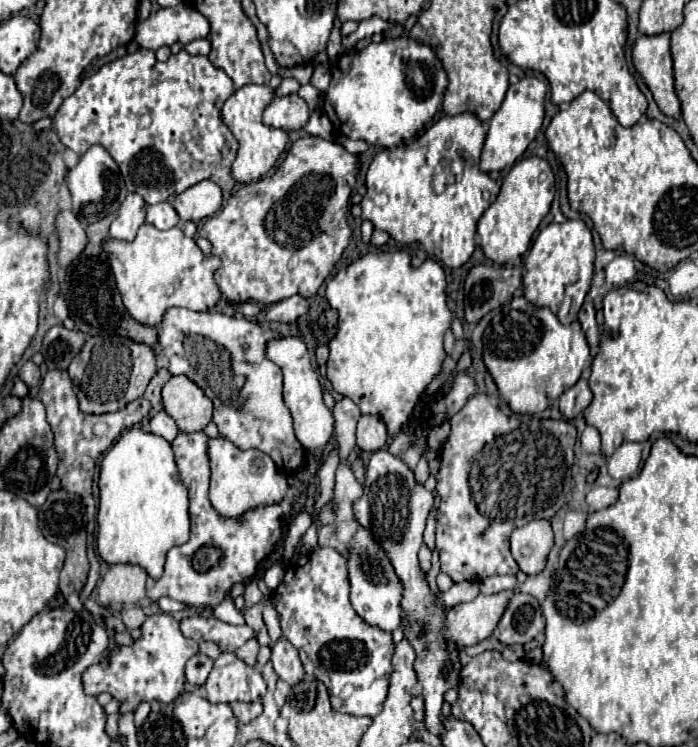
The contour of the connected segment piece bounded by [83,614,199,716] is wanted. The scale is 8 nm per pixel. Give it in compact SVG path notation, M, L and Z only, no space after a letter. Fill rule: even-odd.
M153 614L143 622L143 636L139 640L131 646L121 646L119 652L109 650L107 666L97 664L85 670L85 692L93 696L99 692L109 692L121 704L119 716L135 712L141 702L157 700L161 704L171 704L185 692L185 664L195 654L199 654L199 642L183 636L177 620L169 614Z

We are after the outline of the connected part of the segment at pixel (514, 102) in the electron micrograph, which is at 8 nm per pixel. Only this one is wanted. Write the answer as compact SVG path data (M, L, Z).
M521 78L517 84L511 84L507 90L507 96L501 104L501 108L493 114L489 120L489 130L485 138L485 146L481 152L481 170L503 170L507 166L513 166L513 162L523 156L529 142L537 136L543 116L545 116L545 82L537 78Z

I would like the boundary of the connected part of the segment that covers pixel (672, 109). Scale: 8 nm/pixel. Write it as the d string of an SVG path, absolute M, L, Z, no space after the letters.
M669 34L639 36L633 46L633 66L649 86L659 110L665 116L681 118L673 80L673 58L669 52Z

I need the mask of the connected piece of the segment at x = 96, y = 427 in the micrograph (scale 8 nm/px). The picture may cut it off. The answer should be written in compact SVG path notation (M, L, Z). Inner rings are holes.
M49 370L43 376L41 390L39 390L39 400L47 408L47 422L51 424L51 430L55 434L55 446L59 454L59 468L57 476L61 478L61 488L79 496L89 496L91 494L91 484L93 484L93 474L95 474L95 464L99 456L111 448L111 444L121 436L123 430L131 428L133 424L141 422L145 414L149 412L149 402L145 398L137 398L129 402L123 410L117 410L113 414L85 414L79 410L77 396L73 392L73 382L67 374L67 370Z

